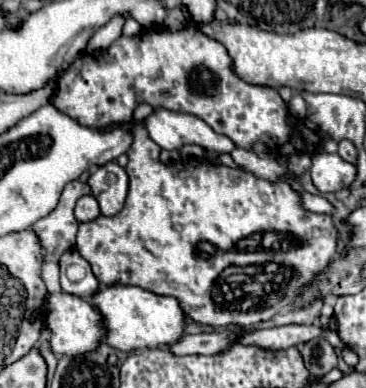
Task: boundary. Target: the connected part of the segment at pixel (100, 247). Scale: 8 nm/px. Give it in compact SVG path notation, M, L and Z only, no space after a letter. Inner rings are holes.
M137 125L135 127L135 141L133 141L133 145L127 151L129 163L127 163L125 171L129 175L129 193L127 193L125 207L117 215L113 215L113 217L97 217L95 221L79 225L75 249L81 253L81 257L85 257L89 261L89 265L91 265L91 269L93 269L93 273L99 279L101 285L137 285L137 287L143 287L143 289L159 293L159 295L173 295L183 305L187 317L193 319L195 323L201 323L201 325L211 325L211 327L229 327L229 325L249 327L249 325L267 321L267 319L271 319L277 313L289 311L291 303L295 303L295 299L307 287L311 287L317 281L317 277L327 269L327 265L335 259L339 231L333 225L331 215L311 213L311 211L303 209L301 195L295 189L291 189L289 183L259 179L259 177L255 177L255 175L251 175L247 171L239 171L239 169L231 169L231 167L225 167L225 165L217 165L217 163L211 163L209 159L189 159L185 163L171 163L171 165L167 165L167 163L161 163L159 151L161 151L161 147L155 145L147 137L147 131L141 125ZM267 263L283 265L283 271L261 271L259 267L265 267ZM247 265L251 265L255 269L251 273L251 279L237 279L237 277L235 279L223 279L221 277L223 271L227 271L231 267L247 267Z

